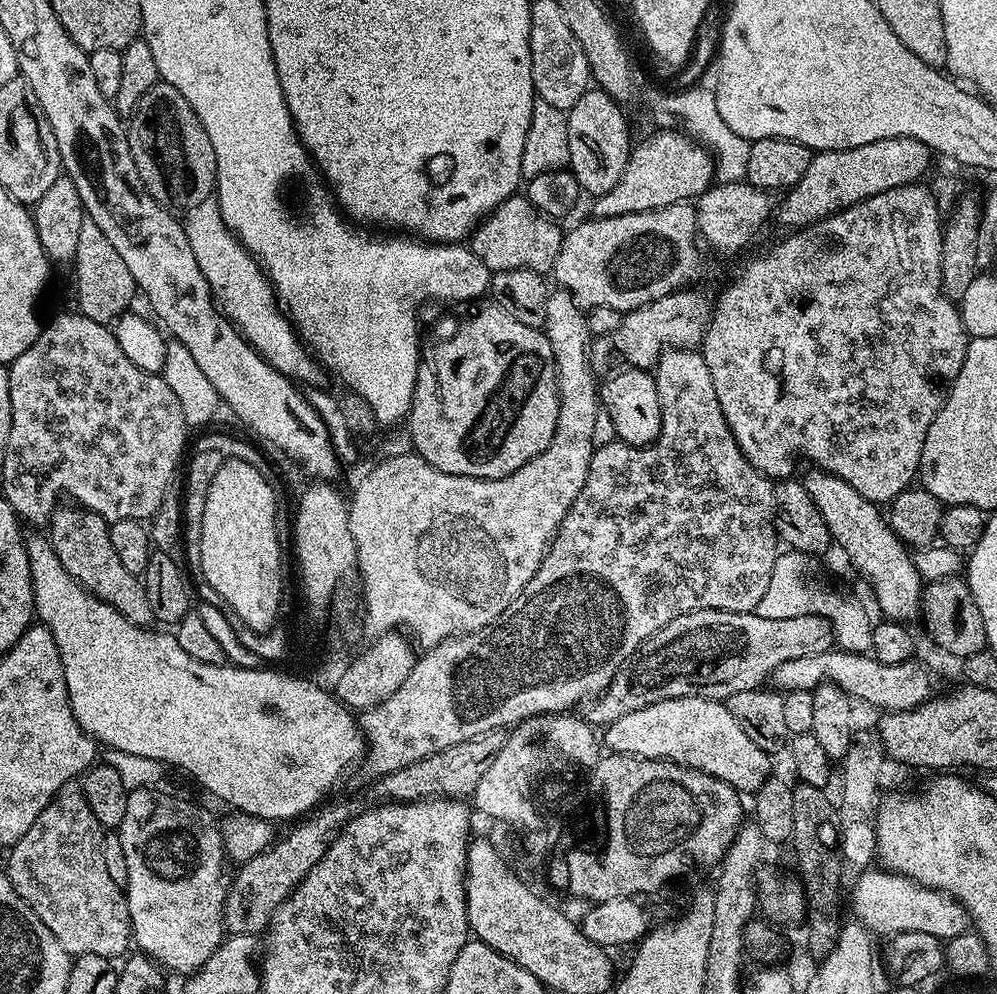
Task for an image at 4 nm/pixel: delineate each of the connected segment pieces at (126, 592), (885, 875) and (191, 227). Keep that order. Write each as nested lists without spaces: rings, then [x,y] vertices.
[[[71,502],[61,503],[52,511],[50,517],[50,539],[52,549],[56,552],[58,562],[66,566],[68,573],[77,580],[82,587],[90,594],[94,594],[103,604],[109,604],[118,610],[130,622],[145,626],[153,623],[154,617],[150,610],[150,598],[146,598],[143,579],[137,573],[126,570],[122,562],[118,559],[118,553],[114,551],[114,546],[110,543],[109,521],[103,520],[98,514],[94,514],[88,508],[81,508]]]
[[[869,870],[850,884],[852,890],[852,913],[864,924],[869,933],[876,932],[883,938],[897,936],[900,932],[930,934],[941,942],[952,940],[969,931],[970,921],[963,904],[953,900],[946,892],[922,886],[909,876],[899,876],[887,870]]]
[[[215,199],[204,200],[197,208],[191,209],[187,213],[183,225],[186,238],[190,242],[190,250],[194,250],[194,258],[198,258],[198,270],[202,270],[202,274],[212,291],[212,299],[216,301],[221,313],[231,320],[234,327],[240,329],[241,336],[269,364],[272,364],[276,371],[283,373],[289,380],[299,382],[301,385],[308,384],[307,386],[323,385],[325,373],[322,371],[321,365],[317,363],[304,341],[300,339],[292,321],[284,315],[277,301],[276,293],[272,291],[272,281],[268,279],[264,269],[244,249],[244,245],[236,239],[236,235],[226,226]]]

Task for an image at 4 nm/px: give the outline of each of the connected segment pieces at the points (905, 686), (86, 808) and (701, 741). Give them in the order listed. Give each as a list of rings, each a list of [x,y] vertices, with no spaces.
[[[829,650],[810,658],[782,662],[782,666],[774,669],[770,677],[771,687],[781,693],[794,690],[811,692],[825,681],[836,684],[849,698],[856,699],[857,696],[862,703],[873,704],[884,712],[916,708],[932,699],[938,692],[935,674],[920,661],[920,658],[897,664],[883,664],[875,660],[871,654],[843,650]]]
[[[69,786],[34,818],[34,826],[9,851],[6,871],[14,890],[73,958],[86,954],[123,957],[133,943],[128,897],[110,878],[102,858],[104,833],[83,791]]]
[[[701,696],[663,700],[625,714],[603,729],[602,740],[613,753],[640,756],[643,760],[672,760],[710,774],[741,794],[755,794],[774,772],[773,757],[742,731],[727,703]]]

